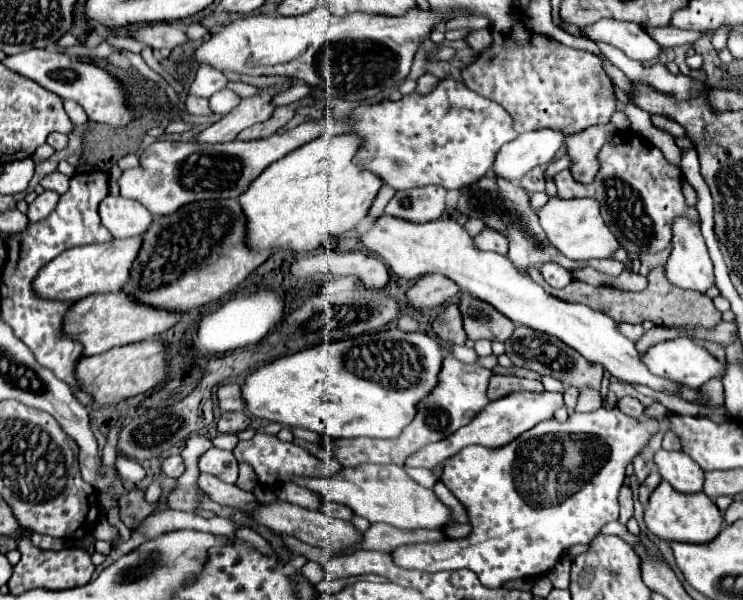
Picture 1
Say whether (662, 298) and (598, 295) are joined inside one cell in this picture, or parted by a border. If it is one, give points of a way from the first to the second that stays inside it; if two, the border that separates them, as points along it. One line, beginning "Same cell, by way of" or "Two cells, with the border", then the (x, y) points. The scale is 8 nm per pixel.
Same cell, by way of (631, 307)

